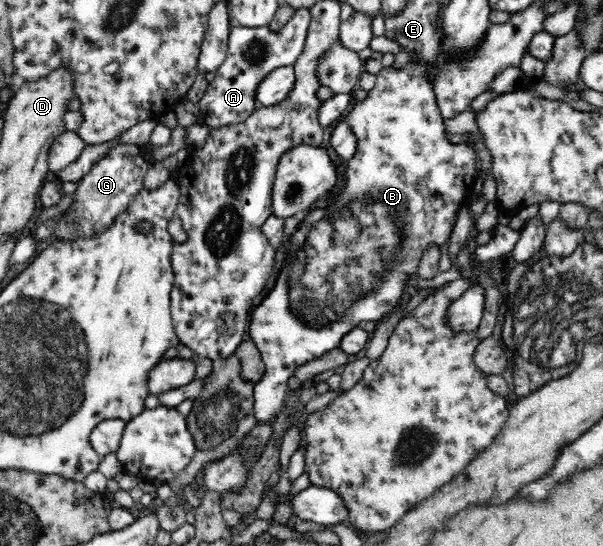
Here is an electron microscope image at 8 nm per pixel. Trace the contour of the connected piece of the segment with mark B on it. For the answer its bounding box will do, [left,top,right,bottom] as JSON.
[246,64,476,421]

